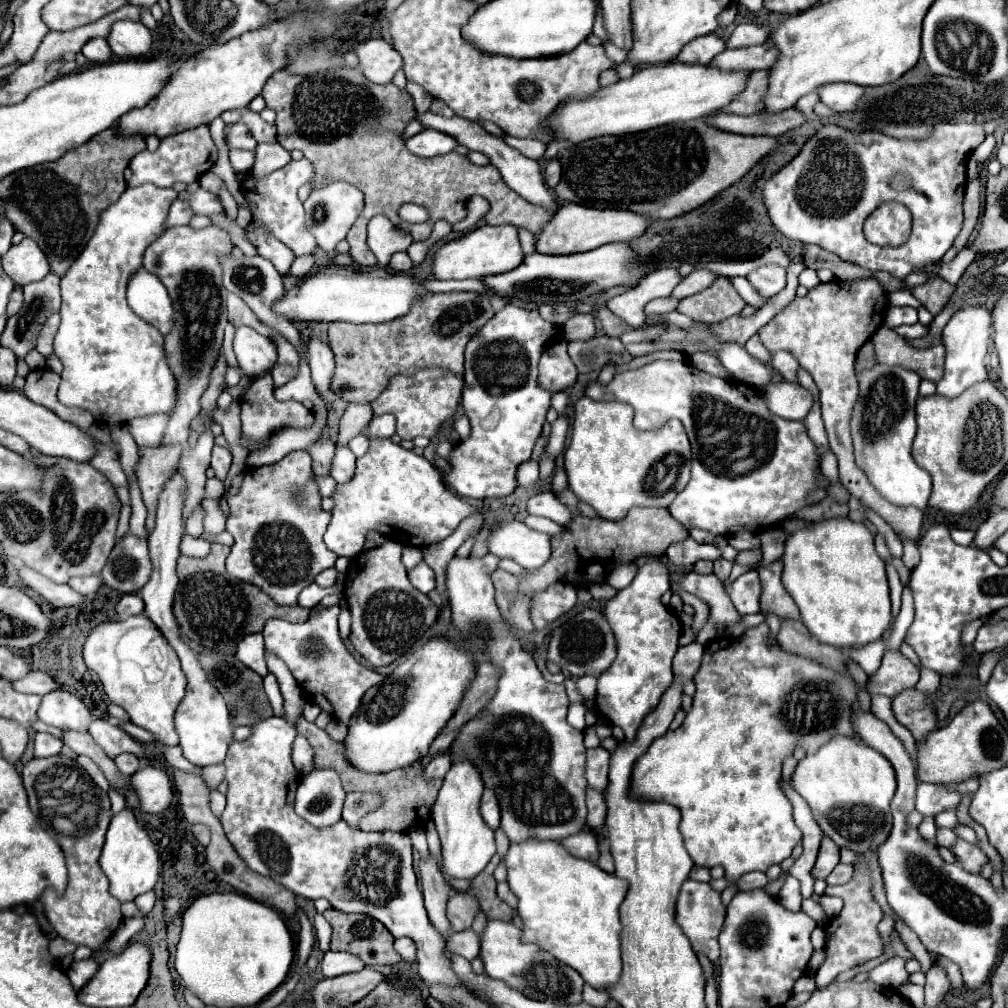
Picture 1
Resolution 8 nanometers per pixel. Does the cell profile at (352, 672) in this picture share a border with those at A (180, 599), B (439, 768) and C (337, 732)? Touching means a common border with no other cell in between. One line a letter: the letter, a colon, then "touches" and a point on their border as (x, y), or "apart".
A: touches (283, 619)
B: apart
C: touches (340, 722)

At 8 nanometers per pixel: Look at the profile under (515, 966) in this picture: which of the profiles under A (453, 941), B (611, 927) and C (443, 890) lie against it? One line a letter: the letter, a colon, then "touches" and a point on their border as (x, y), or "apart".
A: touches (479, 945)
B: touches (551, 955)
C: apart

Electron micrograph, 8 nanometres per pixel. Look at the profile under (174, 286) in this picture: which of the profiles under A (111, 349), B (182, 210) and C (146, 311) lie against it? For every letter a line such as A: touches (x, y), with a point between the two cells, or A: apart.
A: touches (175, 386)
B: touches (177, 225)
C: touches (167, 293)

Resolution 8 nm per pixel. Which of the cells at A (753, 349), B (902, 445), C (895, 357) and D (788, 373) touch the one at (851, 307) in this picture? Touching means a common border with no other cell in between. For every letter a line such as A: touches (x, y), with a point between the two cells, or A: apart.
A: touches (763, 343)
B: touches (859, 467)
C: touches (875, 330)
D: touches (789, 353)

